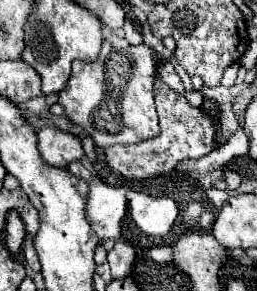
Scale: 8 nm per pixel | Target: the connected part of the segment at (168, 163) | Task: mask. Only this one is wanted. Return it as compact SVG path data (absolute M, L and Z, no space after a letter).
M159 58L155 74L155 106L157 106L157 112L159 112L159 118L161 118L161 134L147 140L147 142L126 146L117 144L104 150L107 164L127 180L143 180L143 178L149 178L149 176L167 174L181 160L203 158L209 152L213 152L213 150L217 150L219 146L225 144L223 134L217 128L219 116L213 116L213 114L205 112L203 108L193 108L179 92L171 90L159 76L163 65L164 61Z

